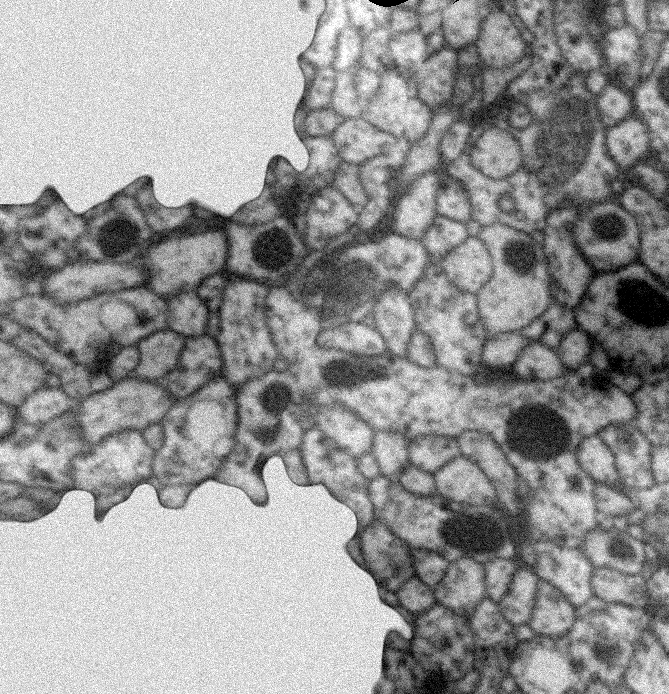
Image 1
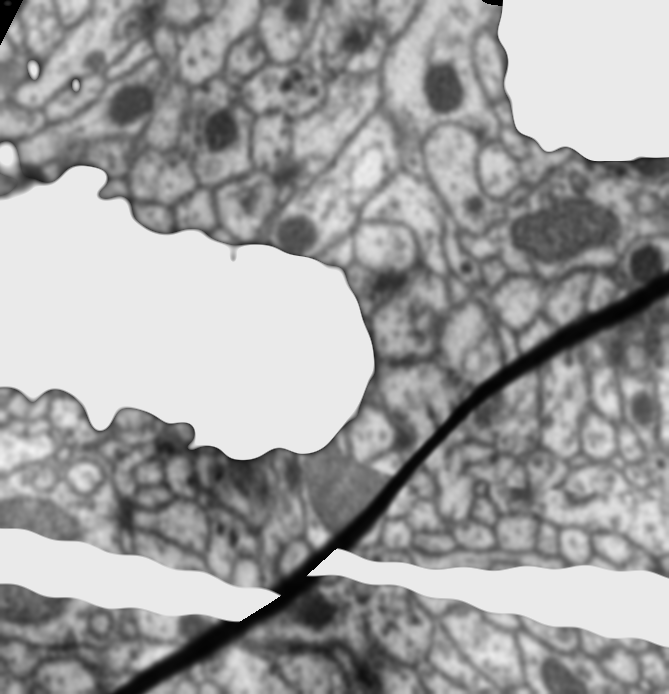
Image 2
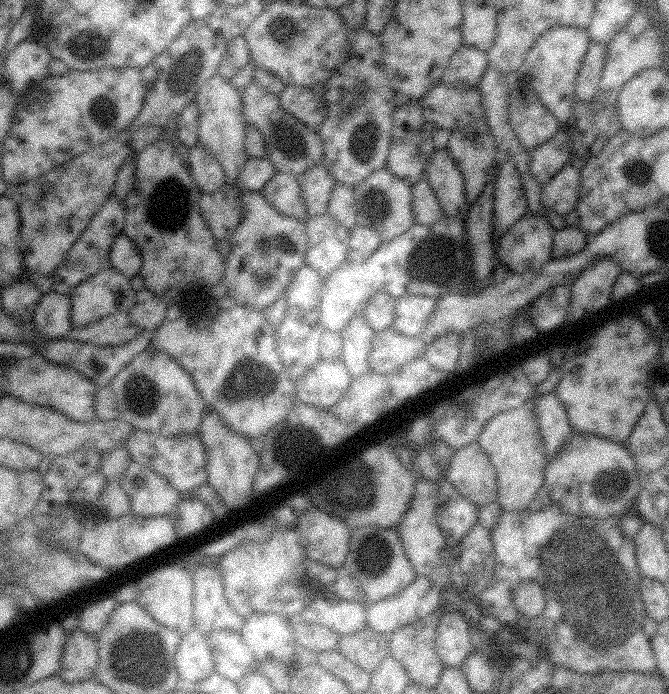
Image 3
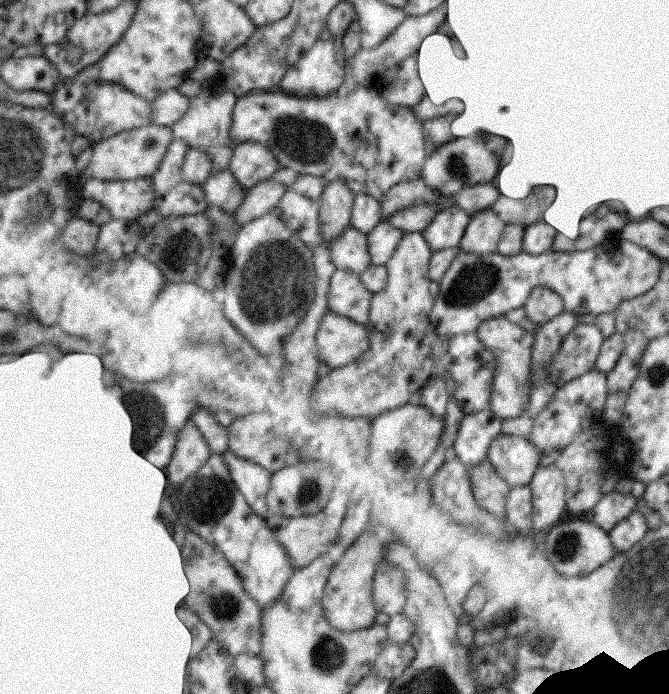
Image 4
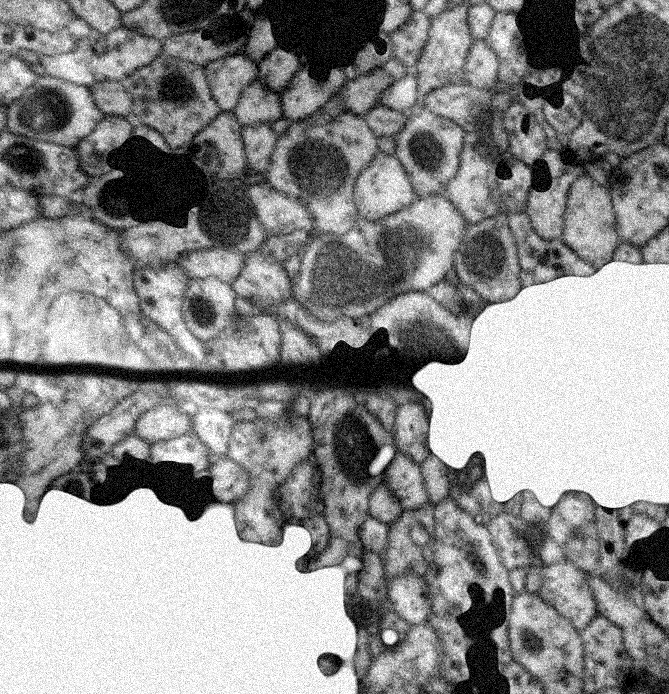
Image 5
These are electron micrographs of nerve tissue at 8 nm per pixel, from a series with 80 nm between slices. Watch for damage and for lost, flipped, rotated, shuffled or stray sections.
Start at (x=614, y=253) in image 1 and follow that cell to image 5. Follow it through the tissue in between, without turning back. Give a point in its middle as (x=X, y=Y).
(x=644, y=191)

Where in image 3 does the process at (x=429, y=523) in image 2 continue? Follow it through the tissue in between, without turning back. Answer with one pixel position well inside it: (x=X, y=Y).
(x=356, y=339)

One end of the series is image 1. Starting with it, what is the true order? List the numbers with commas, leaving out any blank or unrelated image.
1, 3, 5, 4, 2

